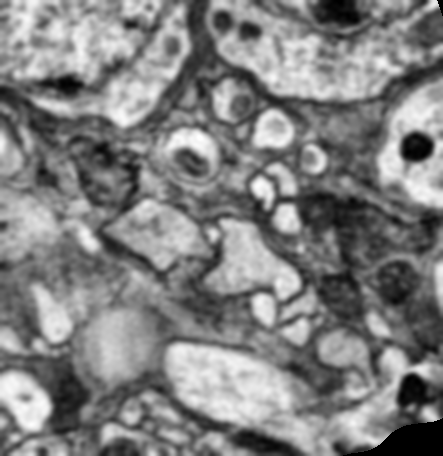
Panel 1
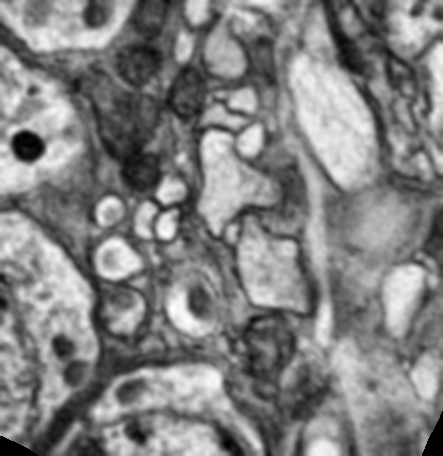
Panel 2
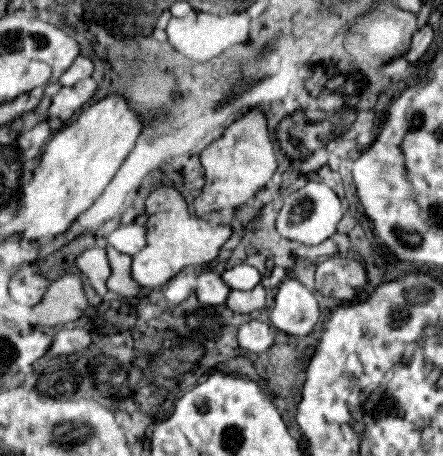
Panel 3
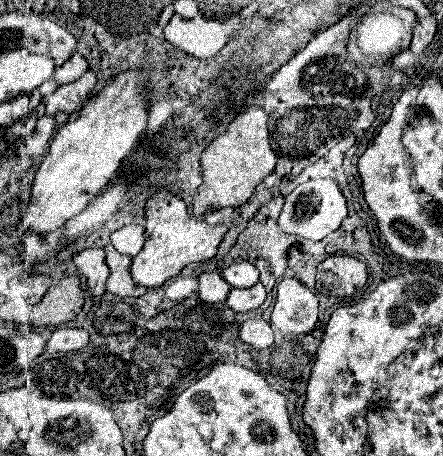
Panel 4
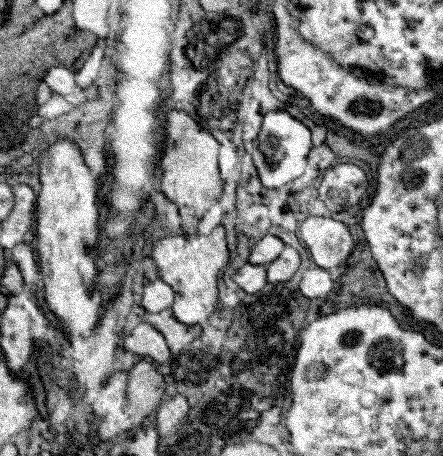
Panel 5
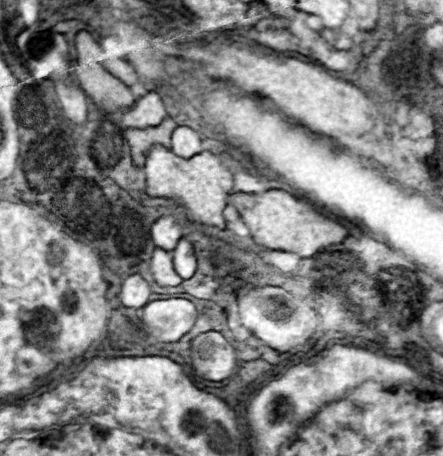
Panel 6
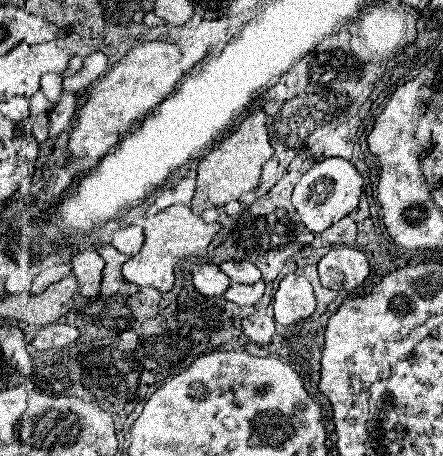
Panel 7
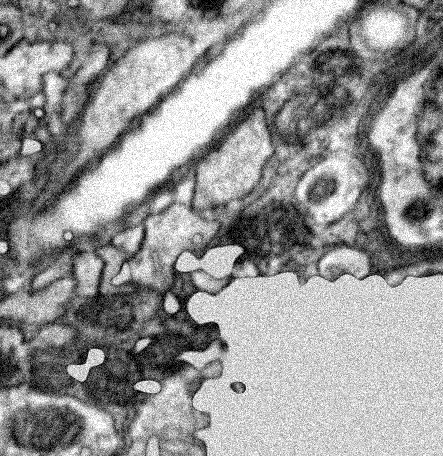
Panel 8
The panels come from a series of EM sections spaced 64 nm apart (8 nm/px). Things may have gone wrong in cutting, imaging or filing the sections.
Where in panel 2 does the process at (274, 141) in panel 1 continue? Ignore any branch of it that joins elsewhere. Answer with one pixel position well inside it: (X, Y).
(113, 260)

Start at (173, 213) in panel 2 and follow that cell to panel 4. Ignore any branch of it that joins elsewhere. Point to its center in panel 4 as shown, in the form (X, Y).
(242, 275)

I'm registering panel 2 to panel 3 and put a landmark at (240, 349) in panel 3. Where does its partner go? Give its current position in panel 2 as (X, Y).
(104, 192)

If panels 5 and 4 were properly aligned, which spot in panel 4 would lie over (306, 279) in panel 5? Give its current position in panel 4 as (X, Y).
(254, 321)

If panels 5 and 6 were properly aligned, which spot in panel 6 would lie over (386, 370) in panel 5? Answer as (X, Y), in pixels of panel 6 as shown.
(24, 321)

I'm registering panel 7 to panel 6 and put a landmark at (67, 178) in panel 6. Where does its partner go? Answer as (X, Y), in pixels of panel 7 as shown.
(131, 363)

